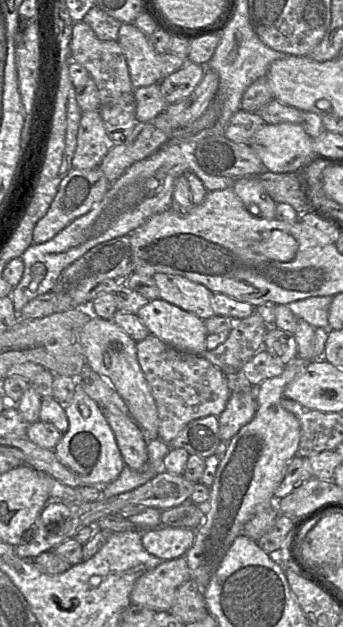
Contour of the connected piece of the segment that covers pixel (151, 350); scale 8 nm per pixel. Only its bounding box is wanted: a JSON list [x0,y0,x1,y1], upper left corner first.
[136,334,230,444]

